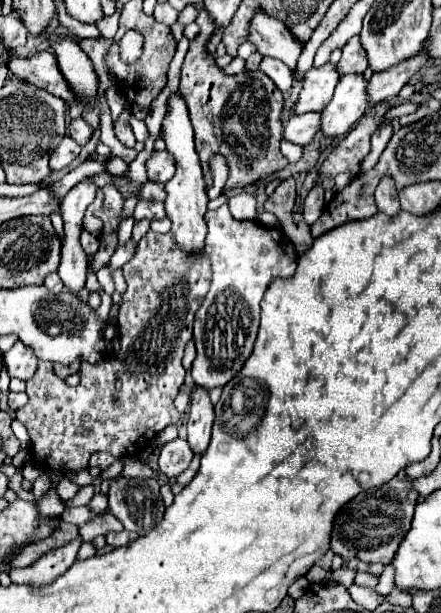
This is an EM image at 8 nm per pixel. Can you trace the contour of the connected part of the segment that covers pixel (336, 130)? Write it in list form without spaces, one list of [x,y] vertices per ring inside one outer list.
[[[362,75],[338,81],[332,101],[322,111],[320,131],[324,137],[346,135],[362,119],[368,109],[366,85],[368,81]]]

